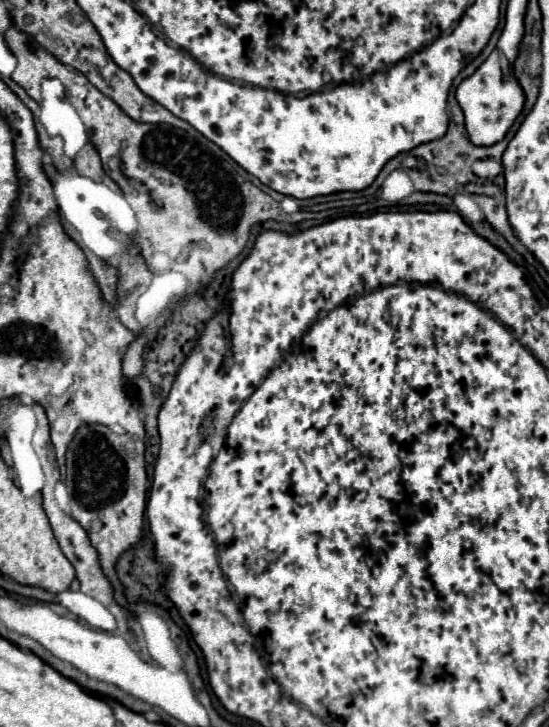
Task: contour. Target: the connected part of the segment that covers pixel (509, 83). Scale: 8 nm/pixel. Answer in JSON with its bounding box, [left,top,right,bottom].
[456,62,526,146]

